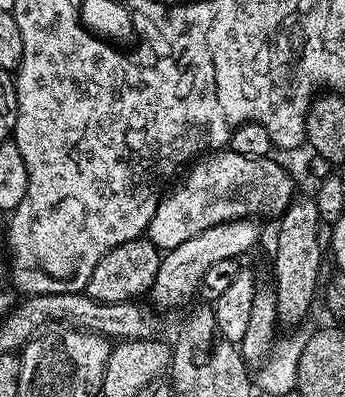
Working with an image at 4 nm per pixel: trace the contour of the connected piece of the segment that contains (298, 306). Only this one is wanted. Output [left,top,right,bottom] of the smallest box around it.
[272,197,324,328]

